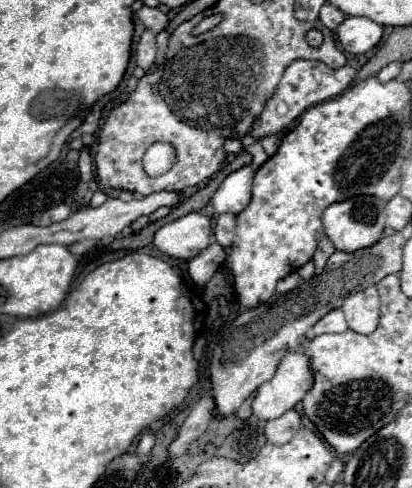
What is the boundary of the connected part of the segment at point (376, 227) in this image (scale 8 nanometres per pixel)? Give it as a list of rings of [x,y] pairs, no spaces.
[[[355,196],[343,202],[335,202],[327,206],[327,210],[323,212],[323,226],[325,226],[327,238],[333,242],[337,250],[355,252],[359,248],[373,246],[383,236],[385,202],[377,196]]]

